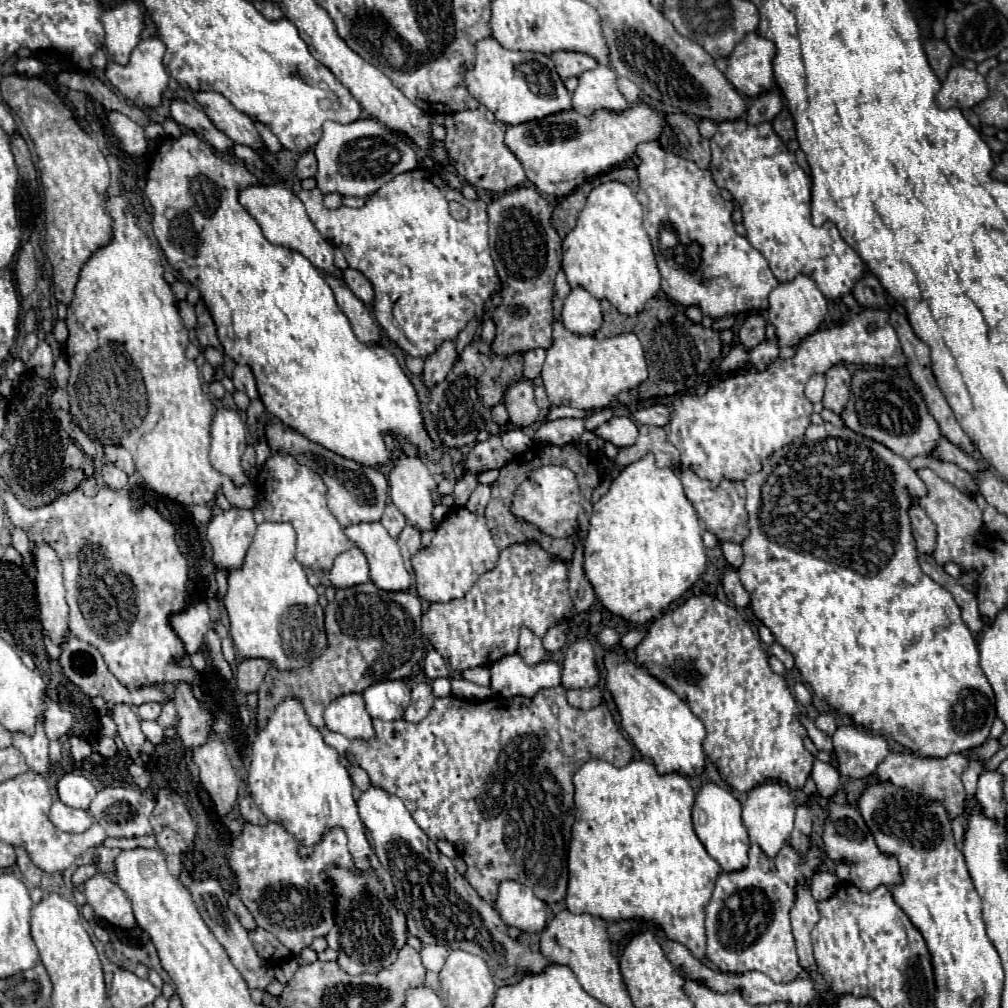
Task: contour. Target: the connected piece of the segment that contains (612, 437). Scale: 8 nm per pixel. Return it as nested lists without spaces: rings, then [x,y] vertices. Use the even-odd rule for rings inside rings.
[[[614,416],[612,420],[604,422],[602,426],[598,426],[594,430],[596,436],[604,438],[606,442],[612,442],[614,446],[622,448],[622,446],[630,446],[636,442],[636,436],[638,436],[638,426],[630,420],[630,418],[618,418]]]

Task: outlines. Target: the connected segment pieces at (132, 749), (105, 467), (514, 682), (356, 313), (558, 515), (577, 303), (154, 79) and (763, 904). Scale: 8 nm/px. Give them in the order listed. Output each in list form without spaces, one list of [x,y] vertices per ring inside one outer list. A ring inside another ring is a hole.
[[[116,704],[114,712],[114,722],[118,726],[118,734],[124,742],[124,756],[136,760],[142,754],[142,746],[146,742],[144,732],[140,730],[140,718],[138,714],[128,706],[128,704]]]
[[[104,462],[102,464],[102,468],[100,468],[100,476],[102,476],[102,480],[110,486],[110,488],[114,488],[114,490],[122,490],[122,488],[126,488],[126,484],[128,484],[128,474],[124,472],[124,470],[120,470],[120,468],[116,468],[112,462]]]
[[[510,654],[492,664],[490,668],[490,688],[500,692],[500,696],[534,696],[542,688],[552,688],[560,684],[560,666],[556,662],[540,662],[534,666],[524,664],[520,654]]]
[[[322,272],[322,276],[326,278],[326,284],[330,284],[334,296],[338,300],[338,306],[348,316],[358,340],[362,340],[362,342],[378,342],[380,340],[380,328],[376,328],[368,308],[350,292],[350,288],[344,284],[344,280],[340,276],[326,274],[326,272]]]
[[[542,466],[522,482],[520,490],[514,494],[514,504],[510,508],[518,520],[534,524],[540,532],[552,538],[566,538],[578,530],[578,512],[580,512],[580,490],[576,474],[566,466]]]
[[[572,288],[562,308],[562,322],[574,334],[594,334],[602,324],[600,300],[584,288]]]
[[[148,38],[148,40],[142,40],[132,56],[130,56],[130,62],[126,66],[120,66],[120,64],[114,64],[114,62],[108,62],[108,68],[106,68],[106,78],[110,80],[110,84],[124,96],[128,98],[132,104],[140,106],[140,108],[158,108],[162,104],[162,96],[168,88],[168,82],[170,82],[170,74],[162,62],[166,54],[166,46],[162,44],[160,38]]]
[[[784,844],[776,858],[768,858],[762,854],[758,846],[750,846],[748,852],[748,866],[734,872],[720,872],[716,880],[716,888],[712,892],[712,900],[706,906],[706,956],[722,970],[722,972],[748,972],[758,970],[770,976],[774,982],[790,982],[794,980],[802,968],[798,964],[794,936],[790,932],[790,908],[794,904],[794,886],[798,878],[810,882],[812,874],[816,872],[820,858],[818,850],[810,848],[804,862],[800,862],[800,854],[796,854],[790,844]]]

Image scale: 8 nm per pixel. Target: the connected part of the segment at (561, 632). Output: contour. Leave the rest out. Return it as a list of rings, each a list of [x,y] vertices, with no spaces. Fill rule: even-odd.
[[[562,624],[552,626],[552,628],[546,632],[546,636],[544,636],[542,642],[544,642],[544,648],[546,648],[548,652],[560,650],[560,648],[566,644],[566,628],[564,628]]]

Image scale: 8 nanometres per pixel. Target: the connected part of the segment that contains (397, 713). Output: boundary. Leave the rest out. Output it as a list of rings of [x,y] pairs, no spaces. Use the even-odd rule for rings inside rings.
[[[384,680],[366,688],[362,696],[372,718],[398,720],[410,702],[410,688],[402,680]]]

